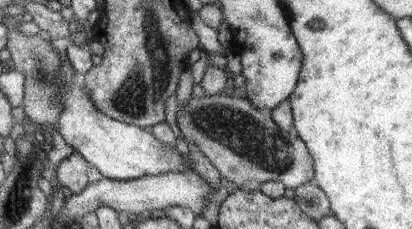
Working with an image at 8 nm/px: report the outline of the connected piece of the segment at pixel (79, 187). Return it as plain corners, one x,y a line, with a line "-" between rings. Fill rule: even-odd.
76,152
66,156
56,168
56,179
61,187
70,190
72,194
82,192
91,177
89,163

